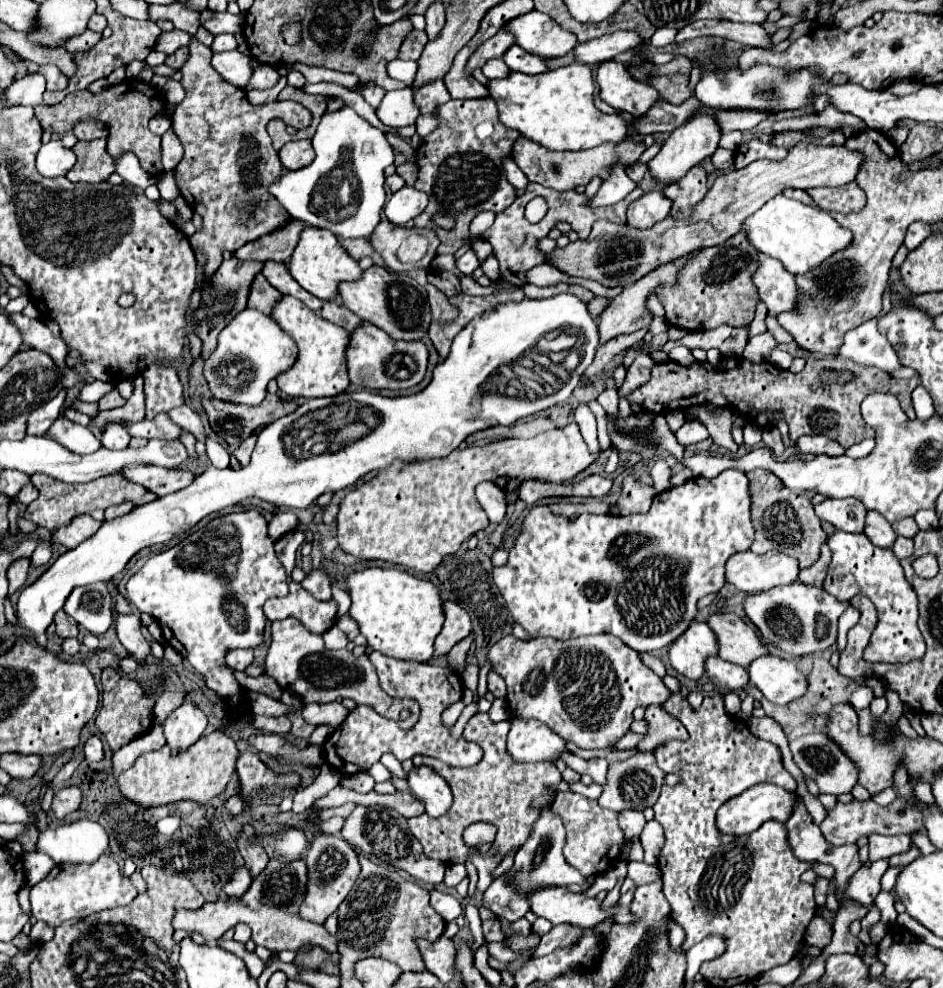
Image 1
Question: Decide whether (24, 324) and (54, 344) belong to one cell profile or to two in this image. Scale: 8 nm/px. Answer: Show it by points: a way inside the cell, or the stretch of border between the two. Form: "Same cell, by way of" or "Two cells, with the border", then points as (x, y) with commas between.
Same cell, by way of (36, 337)

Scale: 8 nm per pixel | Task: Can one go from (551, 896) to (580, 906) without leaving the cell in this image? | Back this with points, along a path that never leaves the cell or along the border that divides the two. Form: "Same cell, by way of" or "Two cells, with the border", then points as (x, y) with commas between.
Same cell, by way of (564, 906)

